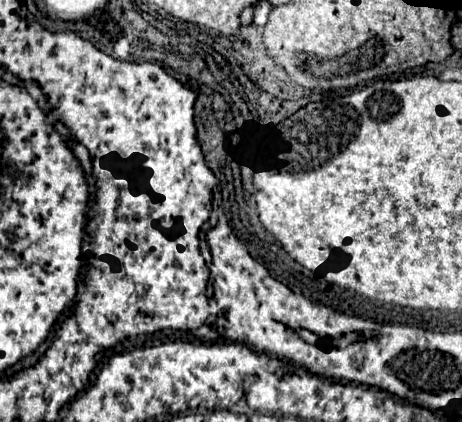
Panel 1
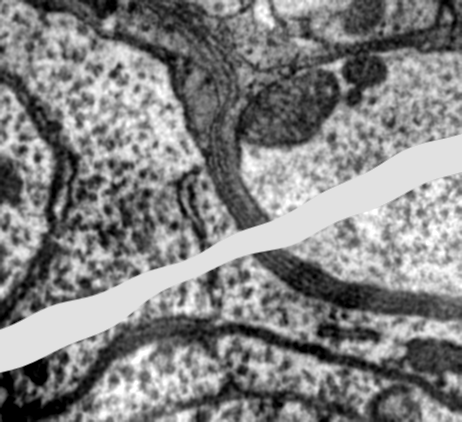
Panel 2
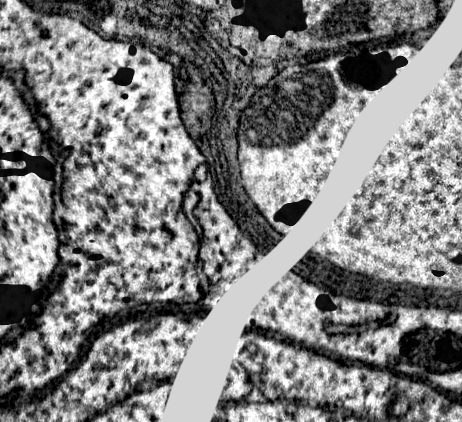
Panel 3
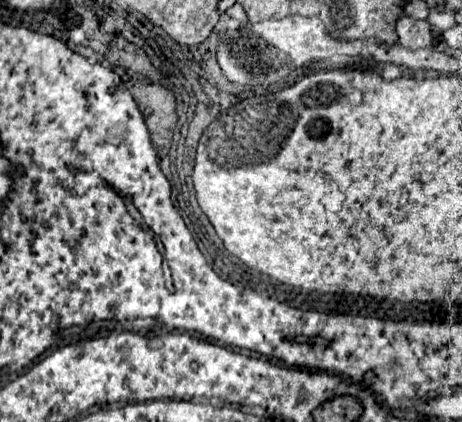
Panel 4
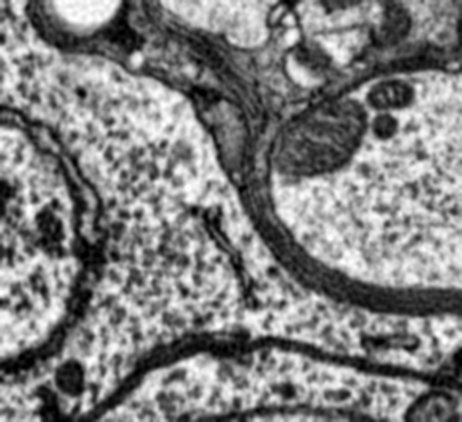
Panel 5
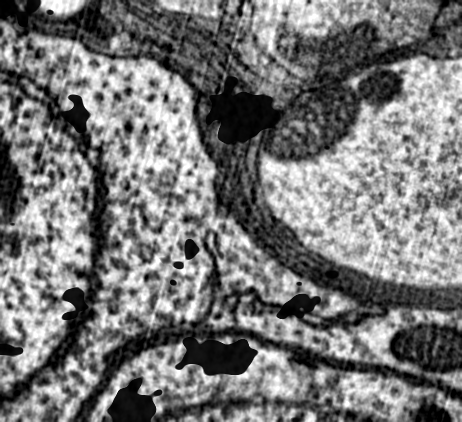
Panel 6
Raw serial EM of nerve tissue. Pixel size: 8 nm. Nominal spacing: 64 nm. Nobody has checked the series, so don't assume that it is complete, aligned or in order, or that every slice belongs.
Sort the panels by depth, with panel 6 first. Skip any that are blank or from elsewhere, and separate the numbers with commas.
6, 1, 3, 2, 5, 4

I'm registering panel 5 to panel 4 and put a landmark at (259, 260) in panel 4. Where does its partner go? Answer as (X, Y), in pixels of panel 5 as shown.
(336, 266)

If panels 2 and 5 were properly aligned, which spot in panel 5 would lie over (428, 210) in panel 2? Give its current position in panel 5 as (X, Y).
(455, 203)

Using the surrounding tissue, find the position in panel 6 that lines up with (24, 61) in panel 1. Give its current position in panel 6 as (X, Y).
(15, 66)

